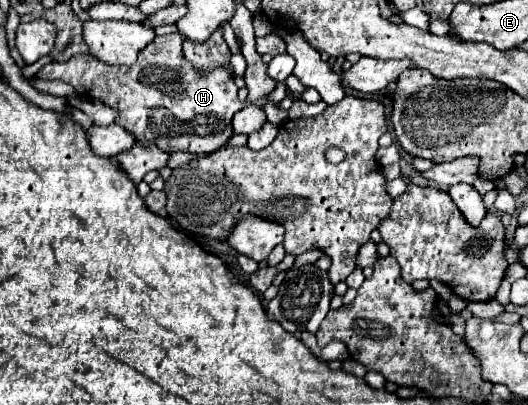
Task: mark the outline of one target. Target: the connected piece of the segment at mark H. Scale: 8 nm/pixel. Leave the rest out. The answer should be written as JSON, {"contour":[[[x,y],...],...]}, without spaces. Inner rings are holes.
{"contour":[[[180,34],[156,36],[156,40],[138,54],[132,66],[110,66],[90,54],[72,56],[68,62],[50,62],[42,66],[36,78],[62,80],[74,86],[80,96],[84,88],[88,88],[90,96],[118,110],[116,124],[130,130],[140,142],[154,142],[170,154],[214,152],[232,136],[230,120],[234,112],[248,106],[248,102],[238,102],[238,86],[230,70],[216,68],[208,74],[196,74],[182,56],[182,43]],[[118,84],[122,84],[122,88],[118,88]]]}

